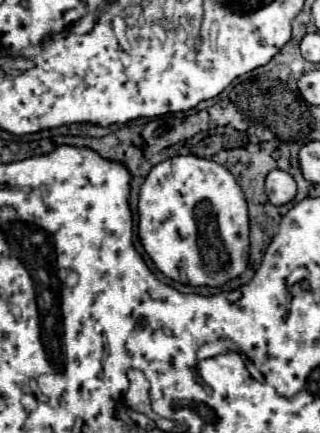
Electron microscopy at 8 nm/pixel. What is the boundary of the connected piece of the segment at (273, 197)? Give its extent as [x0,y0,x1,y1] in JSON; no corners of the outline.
[266,171,296,205]

